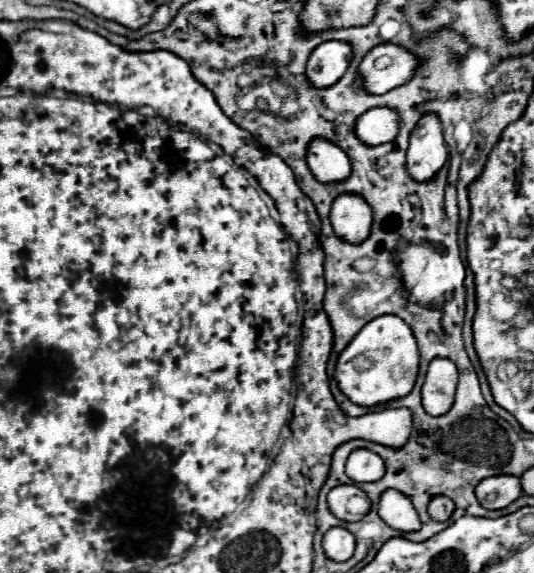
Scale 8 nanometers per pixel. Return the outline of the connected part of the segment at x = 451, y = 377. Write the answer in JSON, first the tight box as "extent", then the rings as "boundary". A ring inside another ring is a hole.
{"extent":[422,358,458,416],"boundary":[[[434,358],[422,386],[422,406],[430,416],[446,414],[454,404],[458,386],[456,364],[448,358]]]}

